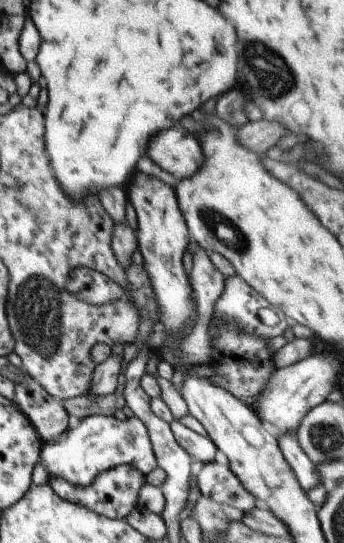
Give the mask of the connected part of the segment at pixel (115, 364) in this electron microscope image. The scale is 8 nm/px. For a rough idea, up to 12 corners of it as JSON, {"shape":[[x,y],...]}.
{"shape":[[117,342],[110,356],[95,365],[91,396],[109,396],[117,387],[126,344]]}

